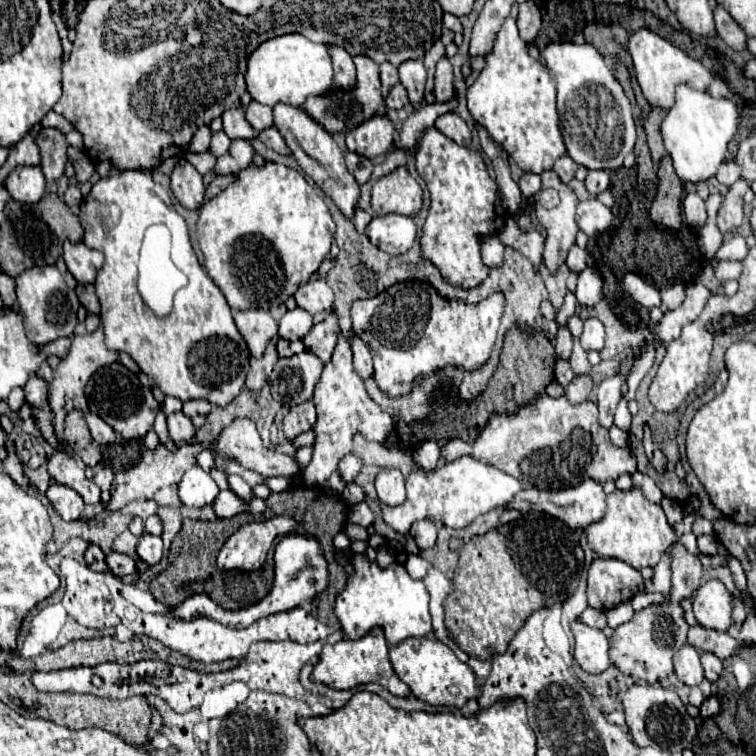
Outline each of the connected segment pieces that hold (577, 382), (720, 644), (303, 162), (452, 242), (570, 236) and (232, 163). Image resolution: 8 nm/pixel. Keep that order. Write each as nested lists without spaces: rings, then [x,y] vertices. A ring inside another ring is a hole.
[[[576,375],[572,383],[566,387],[566,397],[570,403],[584,403],[590,399],[592,391],[592,377],[590,375]]]
[[[690,627],[688,631],[688,643],[698,651],[708,651],[712,655],[716,655],[718,659],[726,659],[736,651],[736,639],[714,631],[714,629],[706,629],[706,627]]]
[[[284,103],[274,105],[274,127],[284,137],[286,145],[292,151],[292,157],[300,165],[300,169],[312,177],[312,181],[336,203],[336,207],[346,215],[352,217],[358,197],[360,197],[360,185],[354,181],[354,177],[348,173],[344,165],[344,155],[334,141],[334,137],[308,113],[302,113],[298,107],[286,107]]]
[[[426,129],[416,151],[416,169],[430,191],[430,209],[420,235],[422,259],[440,269],[444,281],[460,289],[472,289],[486,281],[490,269],[482,261],[482,239],[498,235],[508,211],[500,203],[498,185],[488,175],[480,153],[448,139],[438,129]]]
[[[554,171],[542,173],[542,191],[546,189],[554,189],[558,193],[558,203],[552,209],[546,209],[536,197],[534,213],[538,221],[546,227],[546,247],[542,253],[544,265],[552,273],[556,273],[566,263],[568,251],[576,241],[578,225],[574,215],[576,215],[578,199],[574,191],[554,175]]]
[[[234,139],[232,145],[230,145],[230,149],[228,149],[228,153],[222,155],[222,157],[218,157],[214,171],[218,175],[230,175],[230,173],[234,175],[234,173],[246,169],[252,163],[254,153],[256,153],[256,149],[248,141]]]

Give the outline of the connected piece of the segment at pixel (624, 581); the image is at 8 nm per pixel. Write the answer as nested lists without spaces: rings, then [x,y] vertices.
[[[596,557],[588,569],[588,605],[594,607],[594,609],[612,609],[616,607],[618,603],[624,603],[624,601],[630,601],[630,597],[634,595],[636,587],[642,583],[642,575],[628,563],[620,561],[620,559],[602,559],[602,557]]]

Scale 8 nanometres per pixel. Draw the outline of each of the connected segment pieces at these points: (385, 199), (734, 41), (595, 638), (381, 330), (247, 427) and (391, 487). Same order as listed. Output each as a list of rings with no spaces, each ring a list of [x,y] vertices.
[[[398,167],[396,171],[380,177],[372,187],[372,211],[374,215],[400,213],[414,215],[422,209],[422,189],[416,179]]]
[[[720,5],[714,7],[714,23],[716,23],[718,35],[726,41],[726,45],[730,45],[736,51],[746,49],[746,33],[744,33],[744,29]]]
[[[582,621],[572,623],[572,633],[576,639],[574,659],[588,673],[602,673],[612,663],[608,659],[610,641],[600,629],[592,629]]]
[[[396,283],[394,287],[386,289],[374,299],[360,299],[352,305],[352,331],[356,337],[360,337],[372,357],[374,357],[374,381],[378,387],[388,393],[390,397],[400,397],[410,393],[410,389],[420,383],[426,375],[434,373],[438,367],[444,367],[448,363],[460,365],[466,369],[480,367],[492,351],[492,345],[496,341],[496,331],[502,317],[502,295],[494,293],[486,301],[478,305],[466,305],[462,301],[446,301],[442,299],[434,287],[428,283]]]
[[[238,419],[222,431],[216,451],[240,461],[246,469],[258,471],[264,477],[296,477],[302,473],[296,457],[266,449],[250,419]]]
[[[382,469],[376,477],[378,499],[384,505],[400,505],[406,499],[404,475],[400,469]]]

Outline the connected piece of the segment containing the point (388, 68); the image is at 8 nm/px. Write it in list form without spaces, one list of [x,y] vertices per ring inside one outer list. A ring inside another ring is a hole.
[[[390,63],[380,65],[380,79],[382,79],[382,97],[386,99],[390,89],[398,83],[398,69]]]

